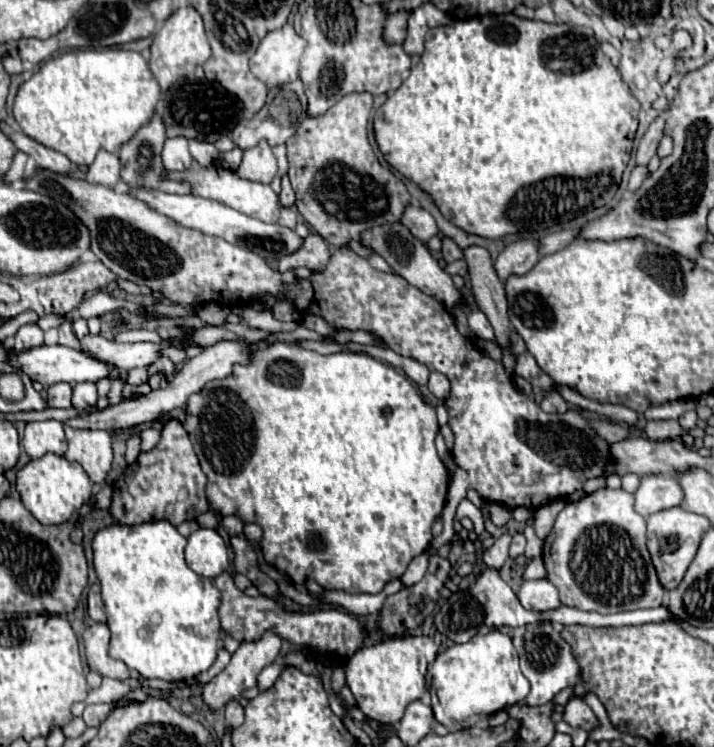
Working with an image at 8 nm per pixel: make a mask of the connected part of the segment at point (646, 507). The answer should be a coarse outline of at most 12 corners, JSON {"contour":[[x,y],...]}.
{"contour":[[646,475],[634,493],[642,517],[676,507],[682,489],[670,475]]}

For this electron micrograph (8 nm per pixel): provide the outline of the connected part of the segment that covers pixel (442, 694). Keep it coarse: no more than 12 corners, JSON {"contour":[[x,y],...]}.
{"contour":[[500,631],[448,647],[432,711],[470,729],[522,703],[530,683]]}

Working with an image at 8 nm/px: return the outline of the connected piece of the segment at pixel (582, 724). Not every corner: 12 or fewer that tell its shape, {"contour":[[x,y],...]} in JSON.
{"contour":[[570,699],[564,721],[594,731],[600,727],[594,711],[580,699]]}

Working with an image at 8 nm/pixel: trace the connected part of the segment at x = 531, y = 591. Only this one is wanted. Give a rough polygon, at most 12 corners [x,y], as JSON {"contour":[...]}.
{"contour":[[548,579],[524,581],[518,599],[536,613],[562,605]]}

